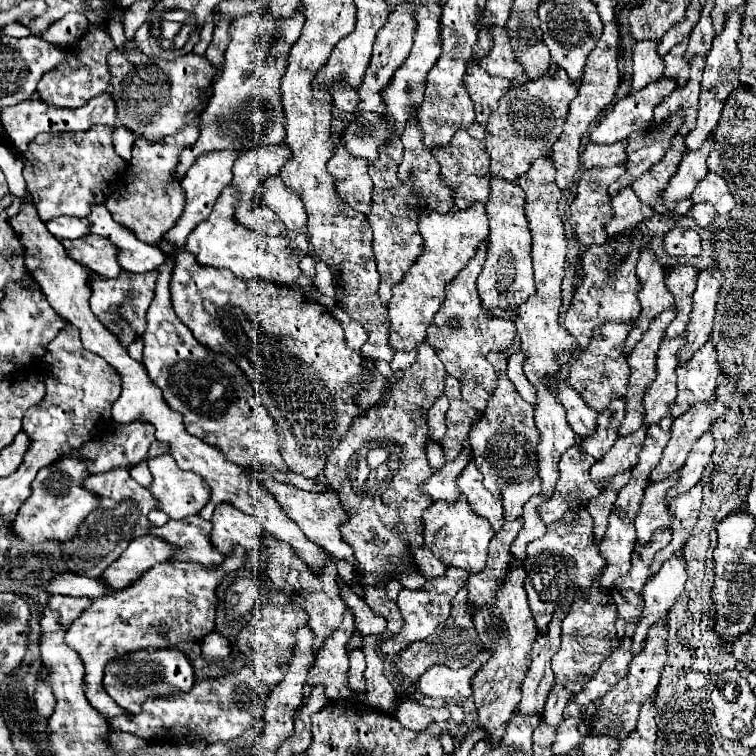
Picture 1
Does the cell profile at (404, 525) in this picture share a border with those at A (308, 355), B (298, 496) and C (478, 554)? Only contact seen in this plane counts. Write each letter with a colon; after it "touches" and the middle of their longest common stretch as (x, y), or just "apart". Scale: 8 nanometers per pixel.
A: touches (337, 445)
B: touches (343, 523)
C: touches (422, 523)

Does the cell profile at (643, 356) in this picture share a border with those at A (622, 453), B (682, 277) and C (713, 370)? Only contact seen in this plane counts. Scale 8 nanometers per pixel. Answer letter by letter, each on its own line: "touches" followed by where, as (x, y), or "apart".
A: touches (631, 432)
B: touches (671, 322)
C: apart

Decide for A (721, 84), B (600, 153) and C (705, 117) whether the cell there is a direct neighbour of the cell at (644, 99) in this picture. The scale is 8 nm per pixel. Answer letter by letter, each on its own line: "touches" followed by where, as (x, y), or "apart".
A: apart
B: touches (607, 144)
C: apart

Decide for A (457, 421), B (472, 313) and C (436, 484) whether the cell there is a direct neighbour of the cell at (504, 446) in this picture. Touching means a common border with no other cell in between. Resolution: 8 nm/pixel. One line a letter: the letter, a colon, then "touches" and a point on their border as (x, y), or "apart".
A: touches (471, 428)
B: touches (495, 373)
C: touches (470, 450)

